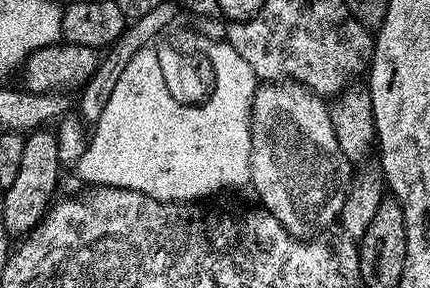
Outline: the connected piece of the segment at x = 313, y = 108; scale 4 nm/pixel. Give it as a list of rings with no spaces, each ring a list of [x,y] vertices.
[[[267,82],[254,92],[250,113],[252,160],[250,161],[250,186],[258,193],[265,213],[282,225],[293,238],[313,240],[325,235],[330,226],[339,221],[344,200],[352,185],[352,164],[340,152],[336,132],[332,132],[332,116],[327,99],[313,94],[299,82]]]

